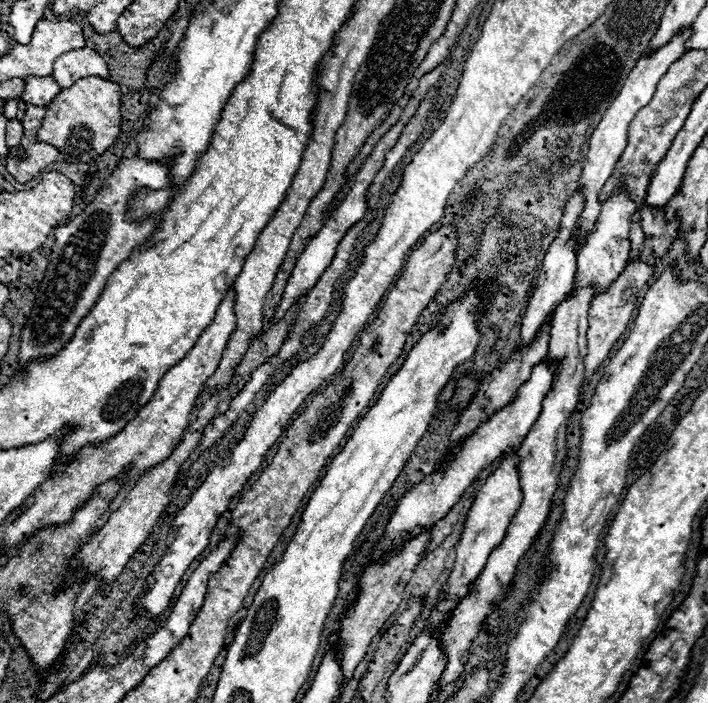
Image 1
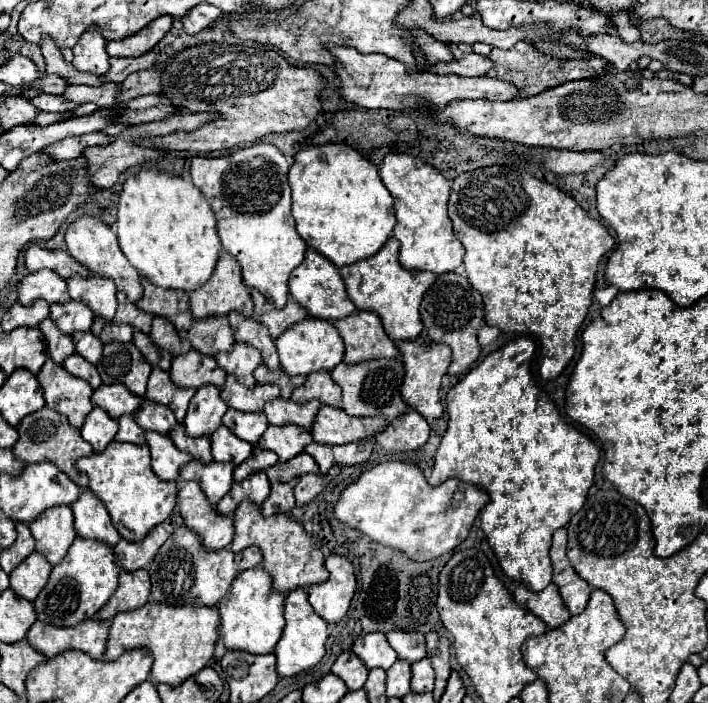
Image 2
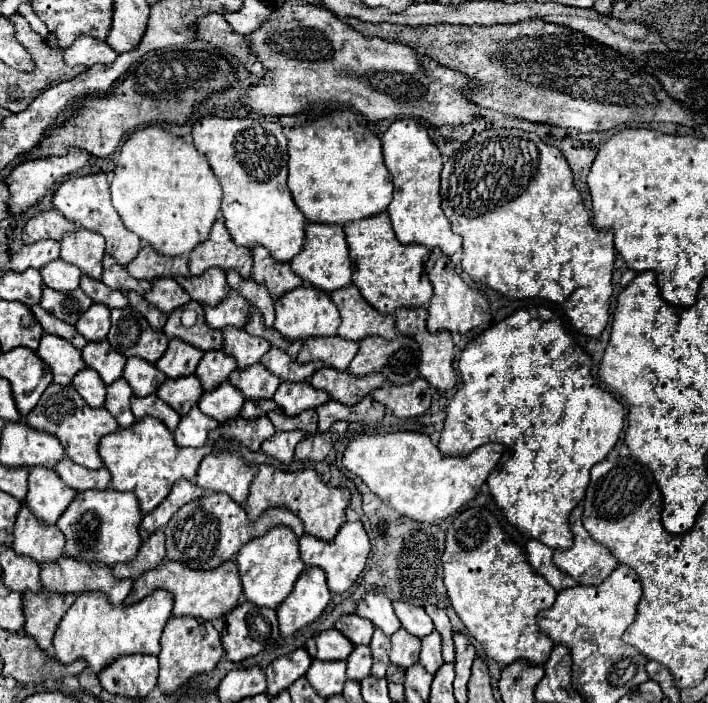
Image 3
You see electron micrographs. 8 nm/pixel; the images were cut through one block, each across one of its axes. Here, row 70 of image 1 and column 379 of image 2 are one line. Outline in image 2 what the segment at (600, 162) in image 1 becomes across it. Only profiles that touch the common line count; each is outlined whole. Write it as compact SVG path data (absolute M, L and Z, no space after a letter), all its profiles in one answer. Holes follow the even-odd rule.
M370 632L360 636L352 644L352 652L366 664L366 668L384 668L388 670L396 662L396 652L382 632Z

